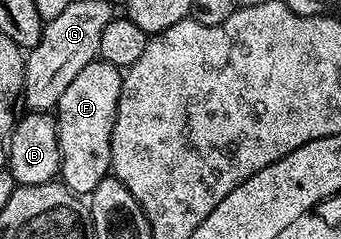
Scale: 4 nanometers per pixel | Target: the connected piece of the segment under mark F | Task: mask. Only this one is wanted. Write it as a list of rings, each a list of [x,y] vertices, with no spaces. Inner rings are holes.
[[[94,59],[82,67],[74,82],[63,91],[54,109],[60,143],[59,179],[76,193],[87,197],[110,174],[112,166],[112,131],[118,110],[118,98],[124,81],[121,69],[102,59]]]

